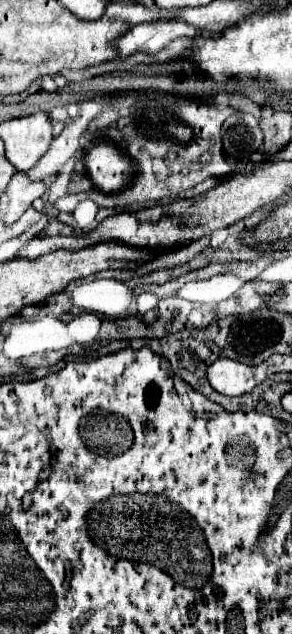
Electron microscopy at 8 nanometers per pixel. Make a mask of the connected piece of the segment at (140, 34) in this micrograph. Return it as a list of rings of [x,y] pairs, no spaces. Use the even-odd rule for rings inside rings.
[[[167,20],[167,22],[143,22],[131,28],[119,42],[119,56],[129,56],[133,52],[159,52],[167,42],[179,36],[195,36],[197,28],[183,24],[183,20]]]

